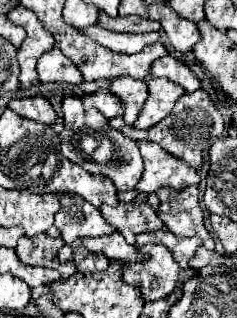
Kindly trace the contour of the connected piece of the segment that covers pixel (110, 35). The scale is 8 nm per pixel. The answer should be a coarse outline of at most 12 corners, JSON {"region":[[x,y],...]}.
{"region":[[98,24],[78,30],[122,54],[158,42],[158,32],[122,34]]}

